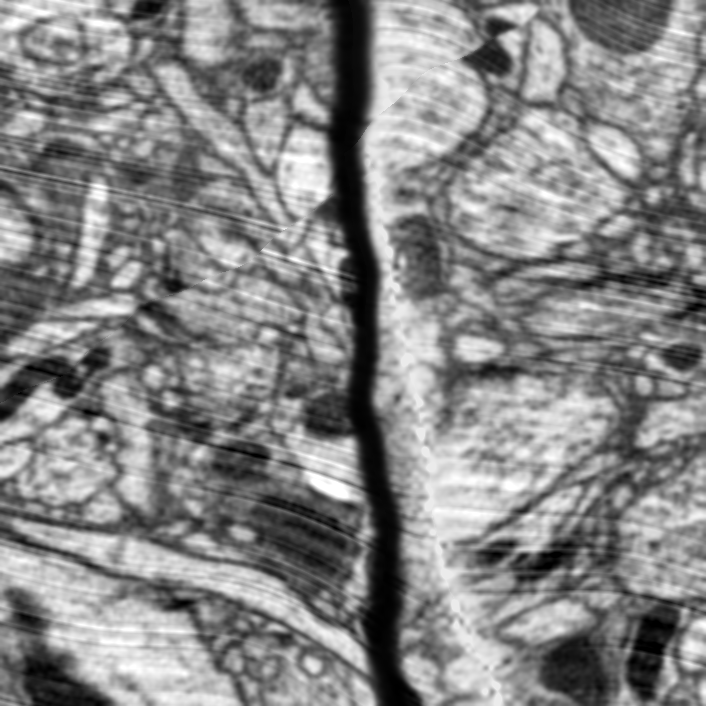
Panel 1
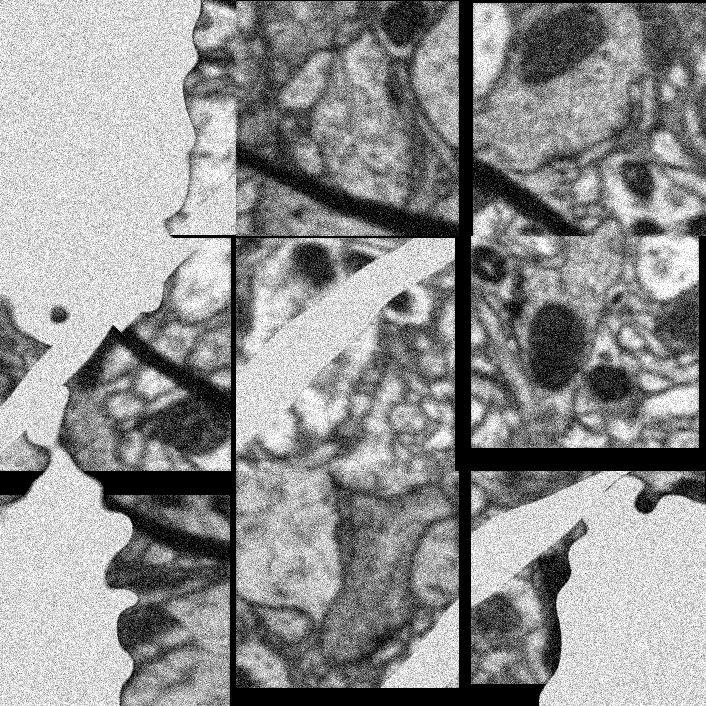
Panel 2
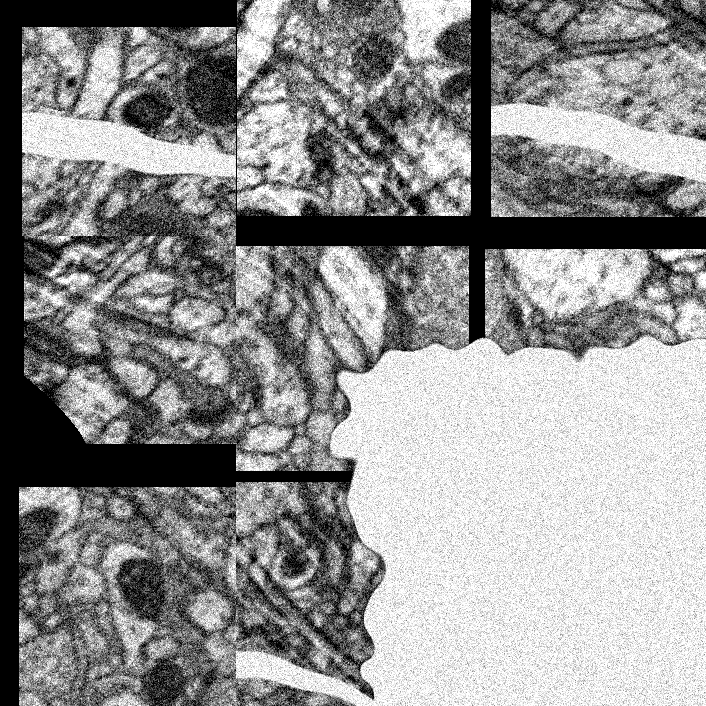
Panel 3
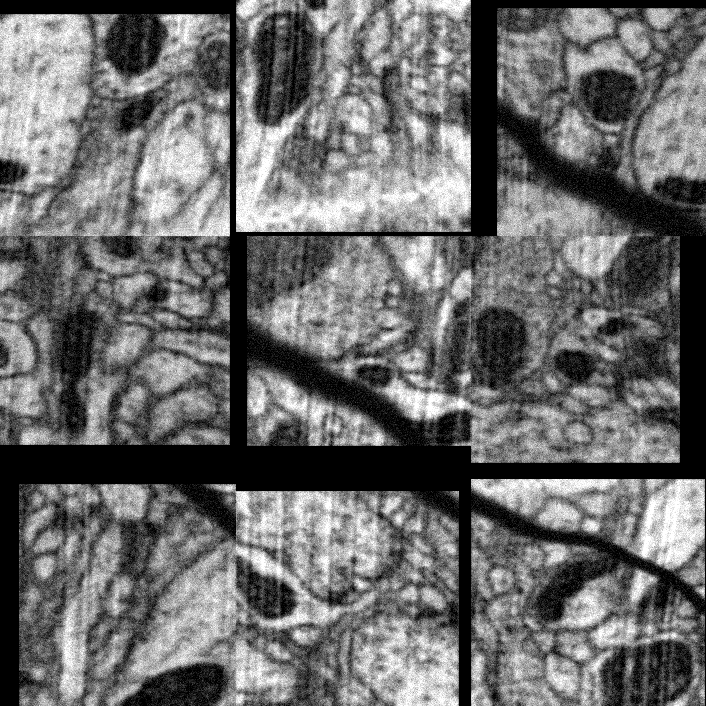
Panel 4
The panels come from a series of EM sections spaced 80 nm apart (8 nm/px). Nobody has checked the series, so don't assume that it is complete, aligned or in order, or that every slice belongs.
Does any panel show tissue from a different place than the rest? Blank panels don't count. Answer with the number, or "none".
none

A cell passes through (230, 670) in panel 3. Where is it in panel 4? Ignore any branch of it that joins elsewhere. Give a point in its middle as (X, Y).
(559, 521)

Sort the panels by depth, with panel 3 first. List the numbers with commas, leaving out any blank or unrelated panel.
3, 1, 2, 4

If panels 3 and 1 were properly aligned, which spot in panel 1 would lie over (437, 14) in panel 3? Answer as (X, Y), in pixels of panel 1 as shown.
(334, 450)

